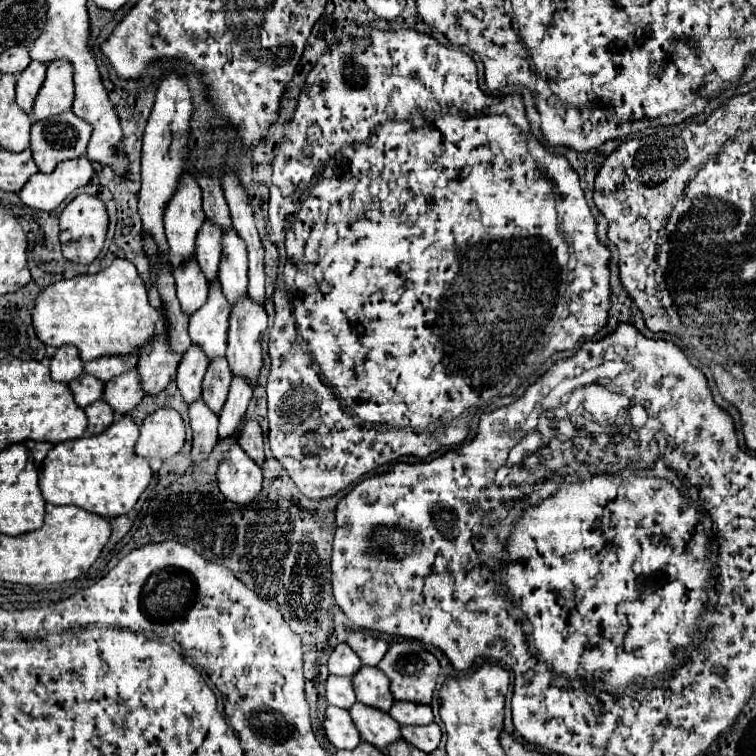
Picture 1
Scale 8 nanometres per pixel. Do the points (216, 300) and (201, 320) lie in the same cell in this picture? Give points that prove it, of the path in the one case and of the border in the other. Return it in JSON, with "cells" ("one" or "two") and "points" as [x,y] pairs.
{"cells":"one","points":[[212,311]]}

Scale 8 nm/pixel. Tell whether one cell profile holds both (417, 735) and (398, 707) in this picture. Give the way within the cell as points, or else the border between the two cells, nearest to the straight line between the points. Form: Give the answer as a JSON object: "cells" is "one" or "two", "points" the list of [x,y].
{"cells":"two","points":[[400,727],[427,725],[431,724],[431,722],[434,722]]}

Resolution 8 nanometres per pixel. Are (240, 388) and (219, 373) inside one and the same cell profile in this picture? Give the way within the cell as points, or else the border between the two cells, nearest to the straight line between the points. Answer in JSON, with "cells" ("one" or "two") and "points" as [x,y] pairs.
{"cells":"two","points":[[219,415],[220,409],[223,409],[223,406],[227,401],[229,388],[234,376]]}

